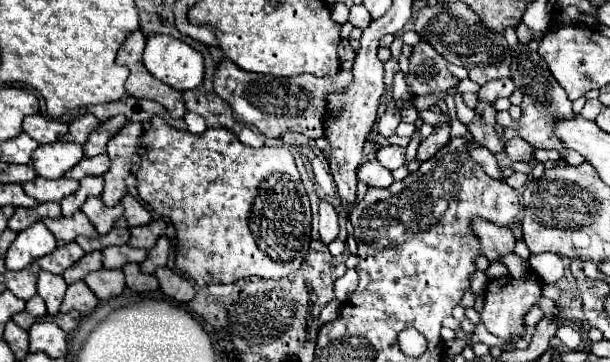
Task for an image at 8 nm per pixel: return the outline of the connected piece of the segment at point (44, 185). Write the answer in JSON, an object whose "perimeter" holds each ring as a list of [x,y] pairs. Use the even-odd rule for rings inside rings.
{"perimeter":[[[35,177],[35,181],[25,183],[23,189],[25,189],[27,195],[37,199],[39,203],[45,203],[45,201],[61,201],[69,193],[75,193],[77,185],[79,185],[77,181],[67,179],[67,177],[61,177],[61,179]]]}

